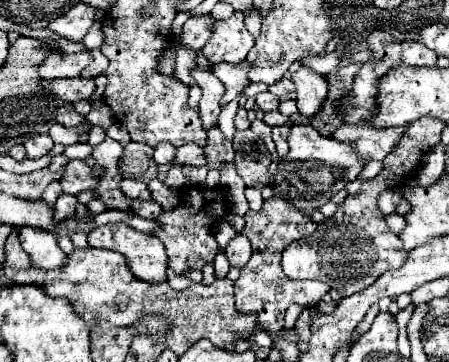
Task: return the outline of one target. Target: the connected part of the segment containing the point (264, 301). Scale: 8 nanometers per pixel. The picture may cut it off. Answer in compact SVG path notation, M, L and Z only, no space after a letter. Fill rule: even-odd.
M270 197L268 201L264 201L260 211L248 211L244 219L246 219L246 227L242 233L250 239L254 251L250 261L242 267L240 277L234 281L236 309L240 313L250 313L250 311L258 313L258 323L266 331L280 331L284 327L284 313L288 305L300 303L302 307L312 309L330 291L330 287L322 281L294 281L286 277L280 265L282 251L292 241L310 237L318 225L308 215L294 209L290 203L286 203L280 197Z

